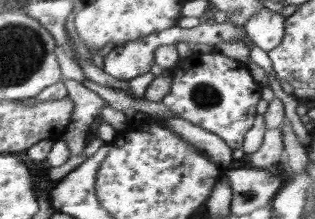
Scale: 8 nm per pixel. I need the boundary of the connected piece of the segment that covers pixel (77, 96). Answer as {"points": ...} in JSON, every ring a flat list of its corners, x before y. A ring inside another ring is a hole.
{"points":[[64,78,63,83,66,85,68,96,73,100,74,108,71,123,60,140,65,141,65,145,71,151,71,157,67,159,67,163,50,168,48,173,50,181,65,177,86,161,87,158,83,155,87,145,86,133,89,133,91,123,101,115,102,109,108,106,108,101,105,101,98,93,87,89,83,83,67,78]]}

